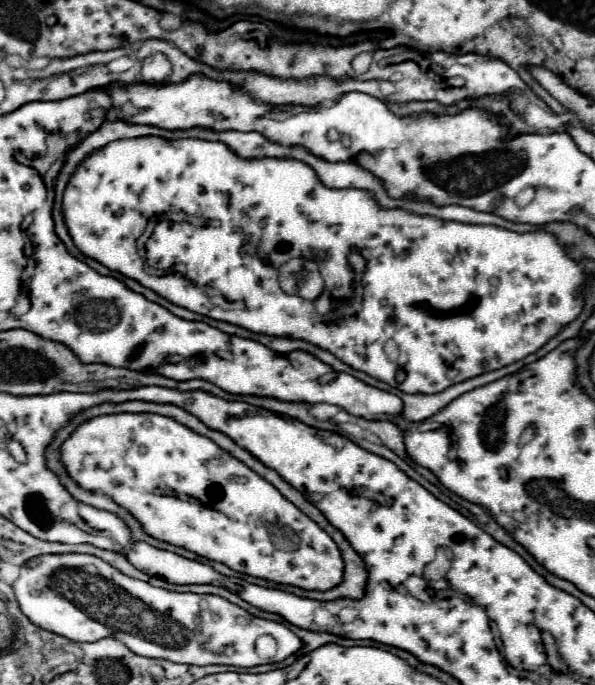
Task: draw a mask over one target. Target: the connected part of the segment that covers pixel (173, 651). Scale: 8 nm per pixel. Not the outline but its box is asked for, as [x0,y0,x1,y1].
[13,553,302,667]

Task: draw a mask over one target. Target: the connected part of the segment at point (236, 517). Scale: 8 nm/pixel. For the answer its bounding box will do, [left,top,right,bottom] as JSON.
[60,413,344,591]

